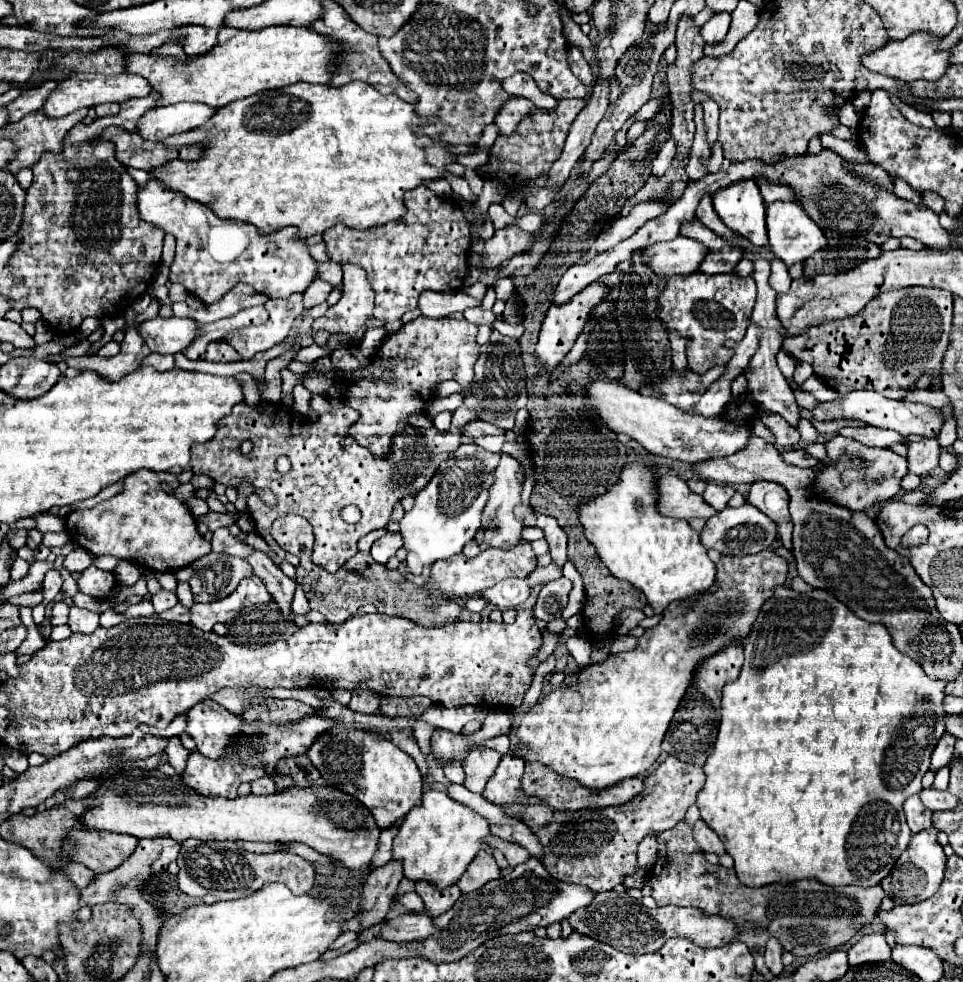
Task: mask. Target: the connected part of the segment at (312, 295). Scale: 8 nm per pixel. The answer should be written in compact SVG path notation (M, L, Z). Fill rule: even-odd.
M314 279L314 283L310 285L310 289L304 291L304 307L310 309L314 305L324 303L328 299L330 291L332 291L332 285L330 283L326 283L322 279Z

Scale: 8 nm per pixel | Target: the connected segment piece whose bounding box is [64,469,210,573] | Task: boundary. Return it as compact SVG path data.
M140 469L140 471L136 471L136 473L132 473L124 479L124 491L120 491L112 499L108 499L108 501L104 501L104 503L100 503L92 509L68 513L68 517L64 521L66 521L66 533L68 533L70 541L84 547L88 553L92 553L96 557L112 555L120 561L126 561L126 557L128 557L130 563L144 565L144 569L158 571L158 573L178 571L178 569L190 565L190 563L194 563L202 555L210 553L210 543L198 533L196 519L192 517L186 503L182 499L178 499L176 495L166 493L166 491L160 489L160 483L164 483L164 481L172 489L180 487L178 477L170 471L168 473L152 473L148 469Z

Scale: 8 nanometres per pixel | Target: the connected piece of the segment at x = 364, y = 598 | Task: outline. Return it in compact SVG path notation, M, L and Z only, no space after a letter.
M306 551L298 565L298 583L304 587L306 599L310 601L310 609L322 613L330 623L342 623L352 617L362 605L372 603L378 613L406 617L412 623L422 627L442 627L446 623L456 623L462 607L456 601L442 601L436 607L426 599L424 589L408 583L398 569L386 569L378 565L370 553L356 553L350 561L346 561L336 573L326 571L312 563L311 555Z

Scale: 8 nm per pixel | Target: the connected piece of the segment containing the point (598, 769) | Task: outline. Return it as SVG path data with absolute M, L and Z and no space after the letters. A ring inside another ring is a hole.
M766 549L766 551L760 551L760 553L756 553L756 555L722 557L722 561L716 563L716 569L718 569L718 573L716 573L716 583L720 583L720 587L716 589L716 593L712 593L712 595L708 595L708 597L700 597L696 603L670 603L670 605L666 607L664 617L660 619L660 623L658 623L656 627L652 627L652 629L646 629L644 635L638 639L638 647L636 647L636 649L632 649L632 651L628 651L628 653L610 655L604 663L588 665L588 667L584 667L584 669L578 673L578 683L576 683L576 685L570 685L570 687L566 687L566 689L564 689L564 687L558 687L558 689L546 693L546 695L522 717L522 723L520 723L518 729L516 729L518 745L520 745L520 747L522 747L522 745L526 747L526 755L524 755L522 759L524 759L526 763L538 761L538 763L550 767L554 773L566 775L566 777L578 781L582 787L586 787L586 789L590 789L590 791L604 791L604 789L610 789L610 787L622 783L624 779L632 779L632 777L642 775L644 771L648 771L648 769L656 763L656 759L658 759L658 755L660 755L660 751L662 751L662 749L660 749L660 743L662 743L662 739L664 739L664 733L666 733L666 729L668 729L668 725L670 725L670 721L672 721L672 715L674 715L674 711L676 711L680 699L684 697L684 693L686 693L686 689L688 689L688 685L690 685L694 667L696 667L704 657L708 657L708 655L716 653L718 649L722 649L730 639L742 639L742 637L746 637L746 635L750 633L750 627L752 627L752 623L754 623L754 619L756 619L756 615L758 615L762 603L764 603L768 597L772 597L772 589L774 589L776 585L784 585L786 573L788 573L788 563L786 563L786 559L782 559L780 555L776 555L774 551L768 551L768 549Z

